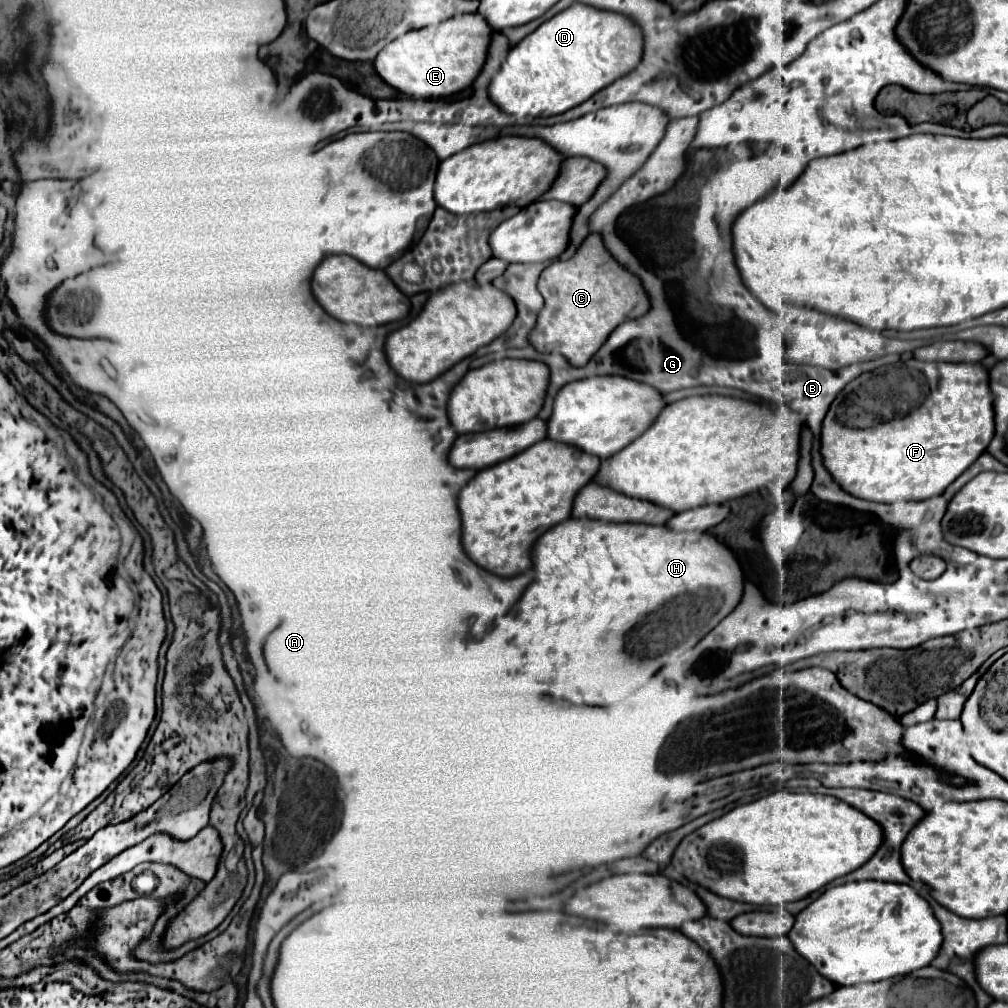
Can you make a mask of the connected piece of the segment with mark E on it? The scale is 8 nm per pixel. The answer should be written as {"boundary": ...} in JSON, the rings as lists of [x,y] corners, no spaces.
{"boundary":[[[477,13],[451,17],[439,25],[409,31],[391,41],[375,57],[375,73],[395,91],[413,99],[439,99],[463,91],[481,71],[491,39],[491,27]]]}

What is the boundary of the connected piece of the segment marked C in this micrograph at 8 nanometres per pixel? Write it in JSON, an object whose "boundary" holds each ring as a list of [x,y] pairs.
{"boundary":[[[595,233],[587,235],[571,259],[553,261],[545,267],[537,289],[545,305],[537,313],[537,323],[527,339],[535,351],[559,353],[573,367],[583,367],[619,323],[637,319],[649,311],[649,301],[639,279],[605,251],[601,237]]]}

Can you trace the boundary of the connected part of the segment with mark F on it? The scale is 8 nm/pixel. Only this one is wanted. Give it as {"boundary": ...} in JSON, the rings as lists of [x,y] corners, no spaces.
{"boundary":[[[897,361],[853,379],[835,397],[821,425],[819,453],[835,483],[849,495],[873,501],[925,501],[947,489],[989,445],[993,409],[989,373],[977,363]]]}

